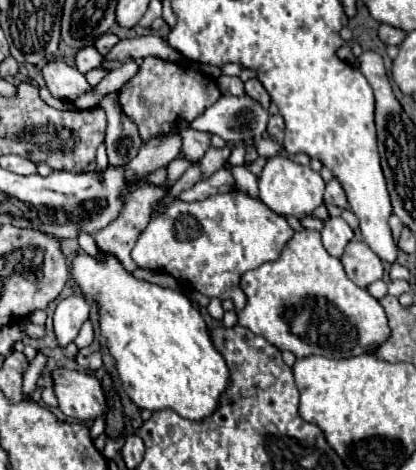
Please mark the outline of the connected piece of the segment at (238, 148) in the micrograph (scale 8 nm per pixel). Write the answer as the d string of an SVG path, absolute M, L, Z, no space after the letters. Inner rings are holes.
M237 143L231 157L229 157L229 167L235 167L235 165L243 165L245 163L245 147L249 143Z

